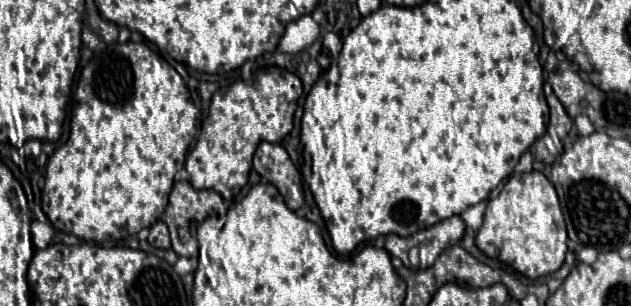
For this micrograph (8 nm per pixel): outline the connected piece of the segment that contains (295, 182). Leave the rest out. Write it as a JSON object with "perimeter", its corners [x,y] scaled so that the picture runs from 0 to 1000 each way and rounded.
{"perimeter":[[[414,467],[401,513],[401,552],[442,618],[458,683],[474,683],[482,667],[475,559],[442,467]]]}

